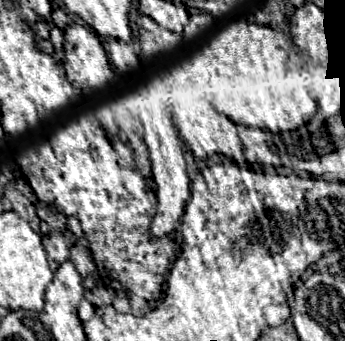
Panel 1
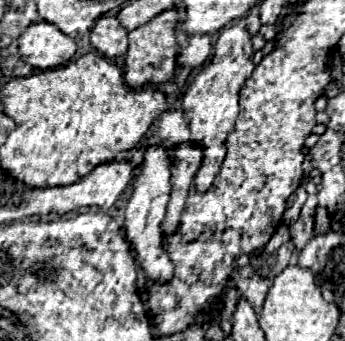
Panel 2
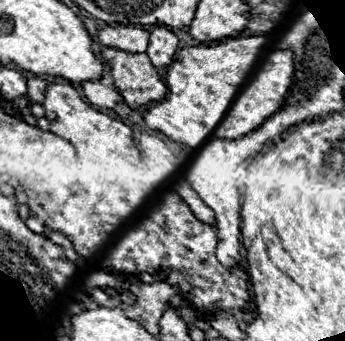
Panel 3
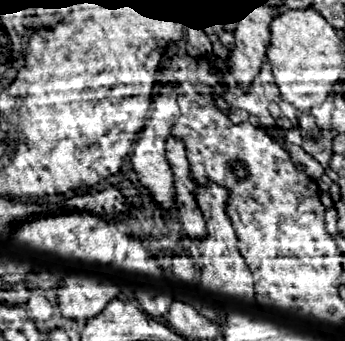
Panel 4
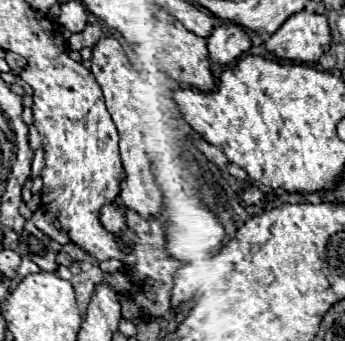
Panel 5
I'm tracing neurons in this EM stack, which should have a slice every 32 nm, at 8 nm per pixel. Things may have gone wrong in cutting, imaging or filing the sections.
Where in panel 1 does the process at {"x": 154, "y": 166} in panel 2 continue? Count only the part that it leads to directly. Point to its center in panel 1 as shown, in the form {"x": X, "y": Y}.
{"x": 171, "y": 177}

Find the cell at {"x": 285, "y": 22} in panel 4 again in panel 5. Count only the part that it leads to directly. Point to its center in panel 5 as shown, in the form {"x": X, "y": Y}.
{"x": 42, "y": 311}

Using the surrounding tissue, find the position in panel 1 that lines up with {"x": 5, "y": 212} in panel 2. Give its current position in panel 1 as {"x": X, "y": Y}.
{"x": 309, "y": 162}

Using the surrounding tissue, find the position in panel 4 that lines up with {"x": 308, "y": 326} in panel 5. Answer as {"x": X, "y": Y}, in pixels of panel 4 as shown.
{"x": 37, "y": 54}

